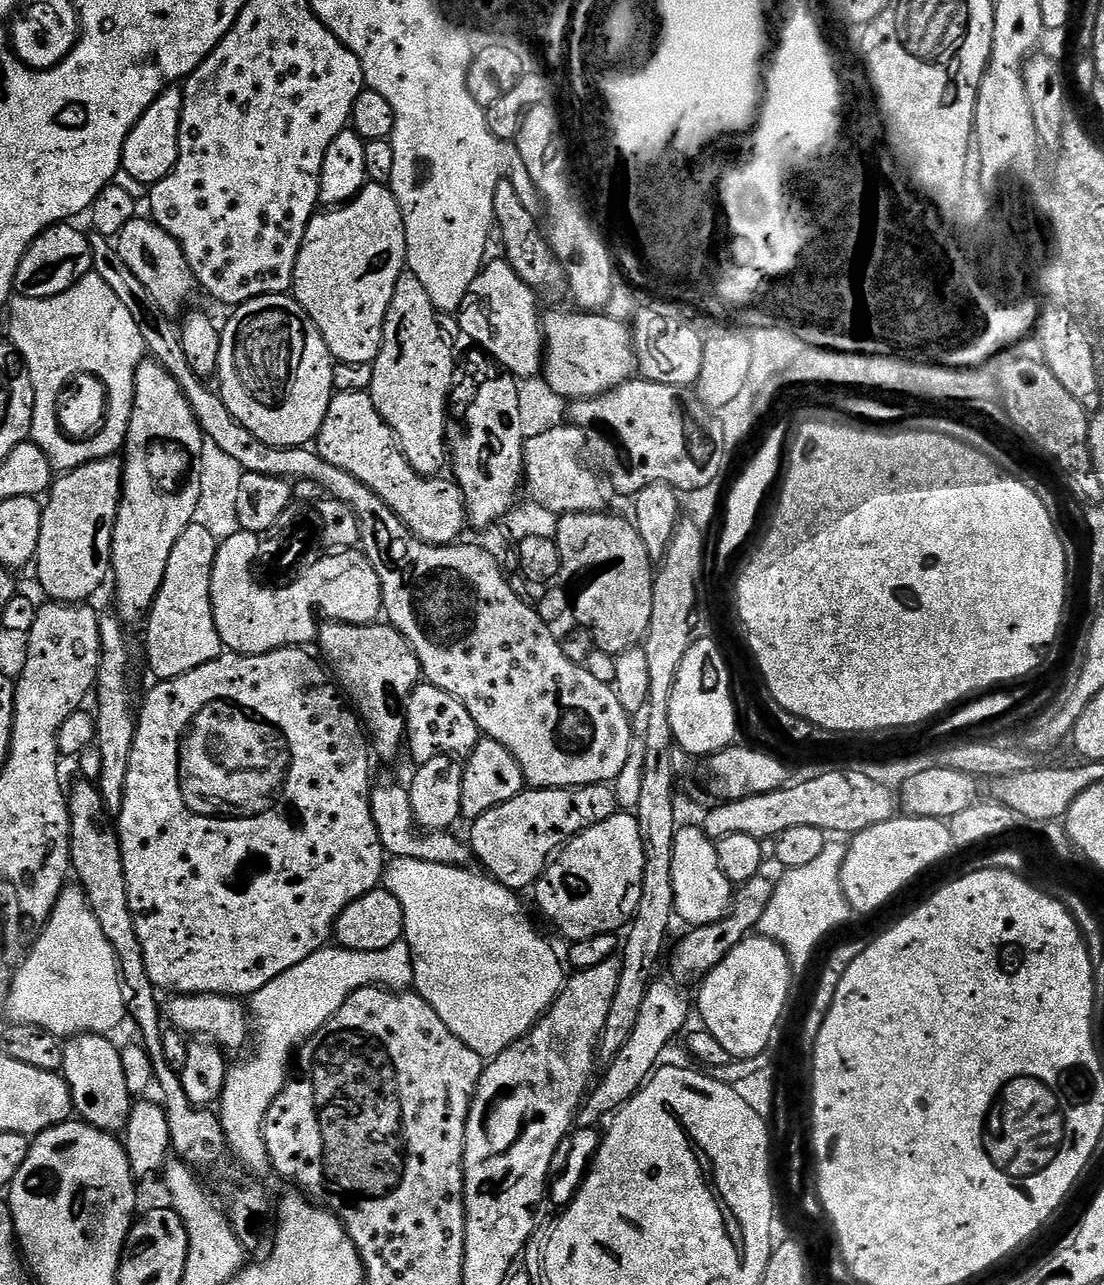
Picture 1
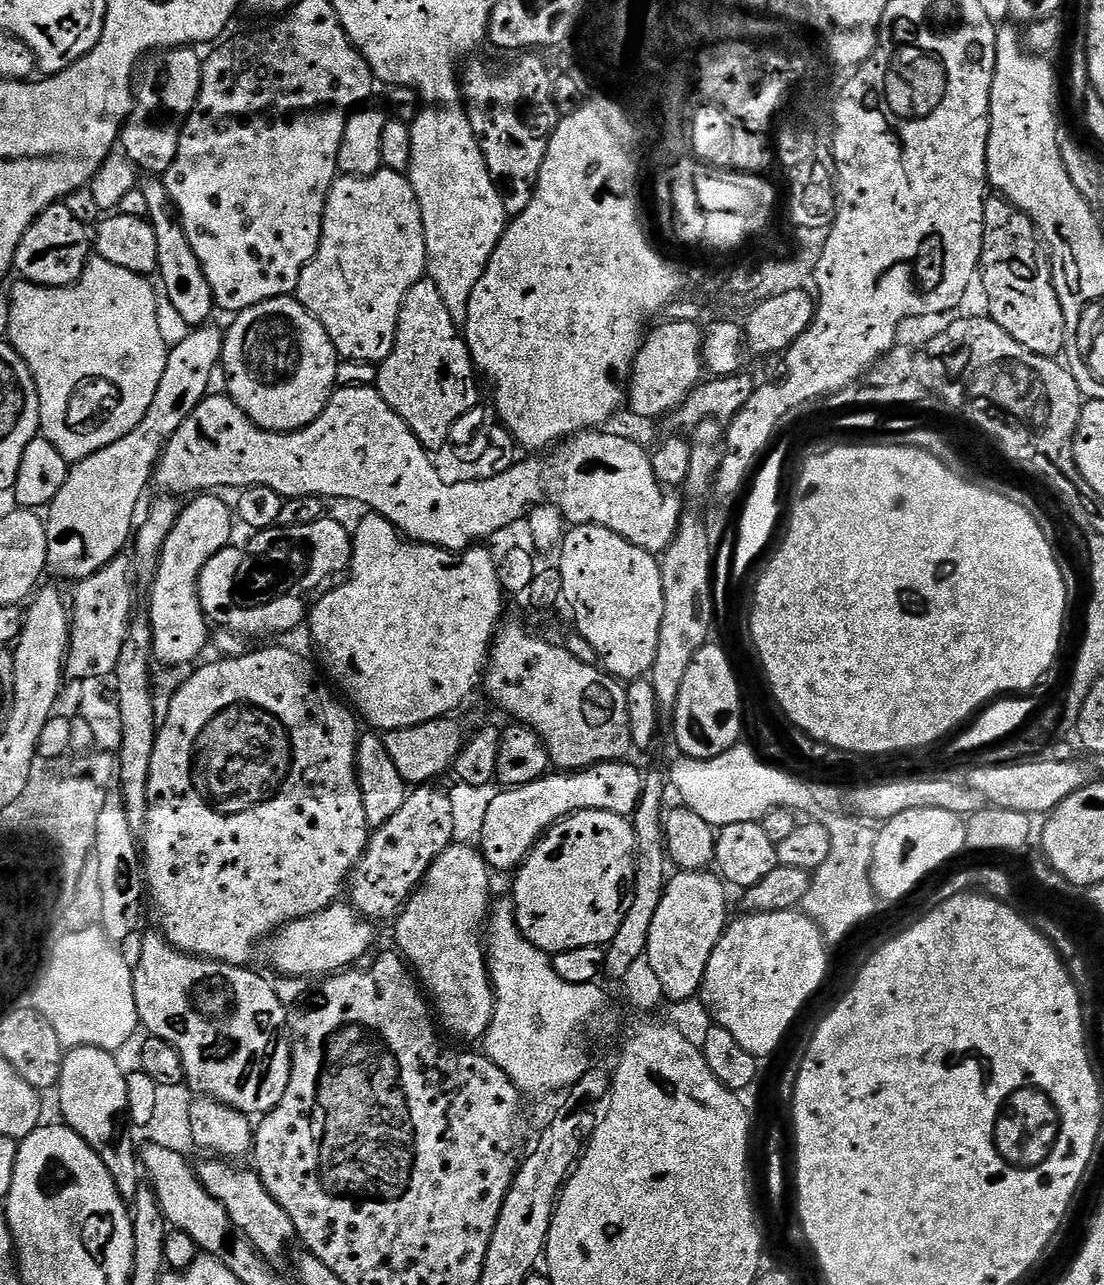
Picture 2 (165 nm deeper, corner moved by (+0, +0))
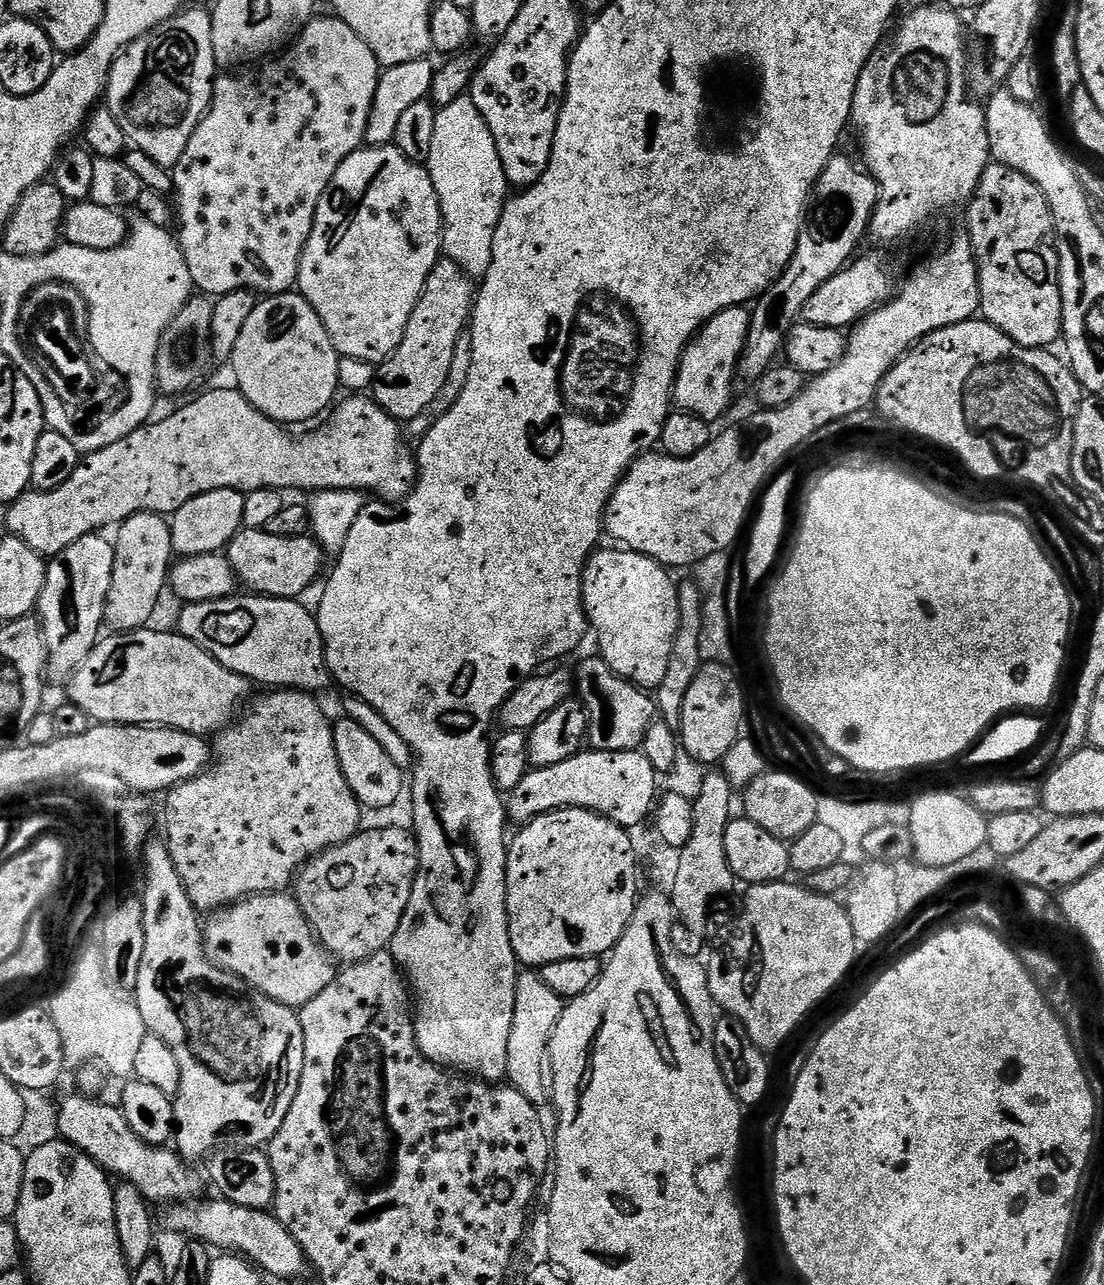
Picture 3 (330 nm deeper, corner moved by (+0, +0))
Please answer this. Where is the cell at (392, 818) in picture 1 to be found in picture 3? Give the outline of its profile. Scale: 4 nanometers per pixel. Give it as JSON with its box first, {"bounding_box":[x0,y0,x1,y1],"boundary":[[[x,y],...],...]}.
{"bounding_box":[332,718,406,809],"boundary":[[[347,718],[335,721],[332,733],[334,734],[334,750],[338,750],[338,758],[342,766],[342,774],[356,795],[357,802],[365,809],[388,808],[400,800],[400,795],[406,792],[405,769],[394,766],[394,761],[382,750],[381,744],[358,722]]]}

